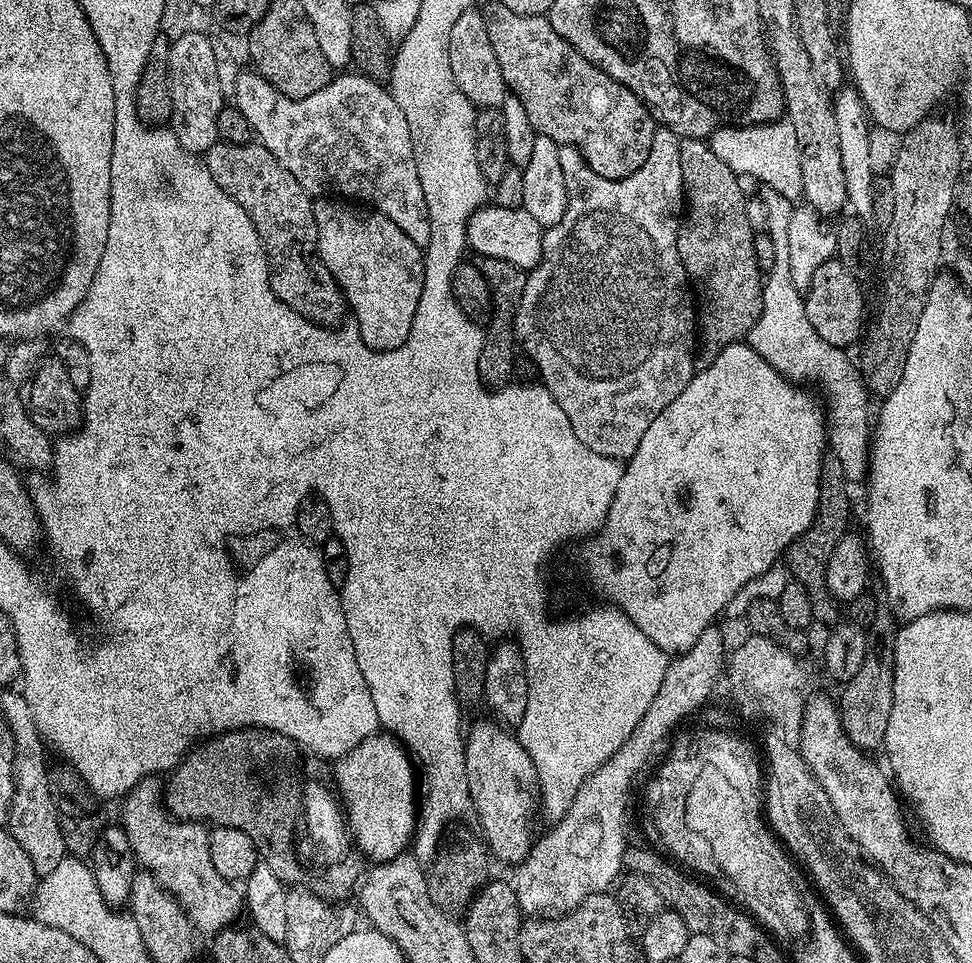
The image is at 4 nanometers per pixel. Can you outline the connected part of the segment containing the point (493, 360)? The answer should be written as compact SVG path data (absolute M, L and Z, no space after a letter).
M483 258L479 261L478 267L482 278L486 278L492 309L490 312L491 319L487 321L484 328L482 350L476 361L478 362L480 380L484 385L495 390L504 387L513 379L512 367L516 364L516 352L518 356L513 320L516 306L526 290L528 272L523 268L514 266L514 262L505 262L503 258Z

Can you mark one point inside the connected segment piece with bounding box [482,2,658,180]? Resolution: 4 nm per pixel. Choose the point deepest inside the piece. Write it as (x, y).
(570, 101)

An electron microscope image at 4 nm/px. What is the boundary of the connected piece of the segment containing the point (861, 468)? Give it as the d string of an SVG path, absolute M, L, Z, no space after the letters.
M761 187L758 192L758 198L762 202L766 202L766 214L768 215L768 227L766 229L767 234L774 242L774 251L776 253L774 259L774 266L771 271L763 277L764 289L762 290L762 310L758 314L758 322L754 322L752 329L748 331L746 337L746 343L748 343L754 351L758 353L761 358L766 361L770 366L774 366L774 370L778 370L780 375L787 376L789 380L793 382L808 382L804 380L813 380L814 383L820 384L820 388L824 391L824 396L828 399L828 404L826 403L826 427L828 429L828 448L830 449L831 455L838 458L838 462L842 462L842 474L848 479L849 485L856 486L856 484L863 485L868 479L868 469L870 467L870 420L868 424L868 399L870 399L870 393L865 385L864 377L861 376L859 367L855 363L852 364L848 361L849 353L842 348L835 348L830 346L830 342L824 341L823 338L818 338L818 330L814 330L814 326L810 326L810 318L806 318L806 306L804 305L804 297L802 295L801 289L794 286L794 278L790 278L790 249L786 246L788 245L788 240L786 238L786 229L790 227L790 218L792 217L792 210L794 207L793 201L786 199L782 194L778 194L778 190L773 188Z

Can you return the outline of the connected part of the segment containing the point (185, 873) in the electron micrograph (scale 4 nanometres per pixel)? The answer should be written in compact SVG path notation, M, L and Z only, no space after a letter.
M145 778L128 793L123 801L124 813L119 823L122 825L126 838L130 842L137 865L151 872L161 886L180 903L182 910L188 916L193 929L197 933L215 934L224 928L235 925L242 916L242 892L233 881L222 878L218 870L214 870L214 862L210 858L210 832L203 823L191 820L173 819L162 803L162 784L159 779Z

